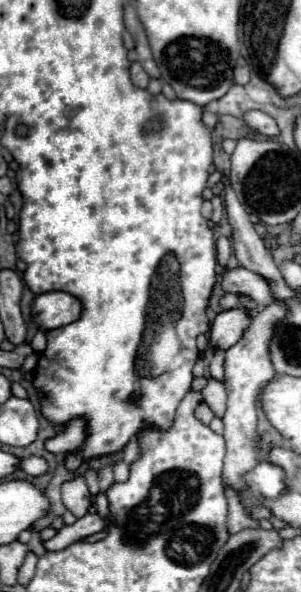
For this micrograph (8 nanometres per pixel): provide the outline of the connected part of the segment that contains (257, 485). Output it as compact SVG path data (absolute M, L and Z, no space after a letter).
M259 459L257 467L245 475L245 483L249 485L253 499L259 503L265 497L275 499L285 489L283 475L285 473L281 467L271 465L265 459Z

